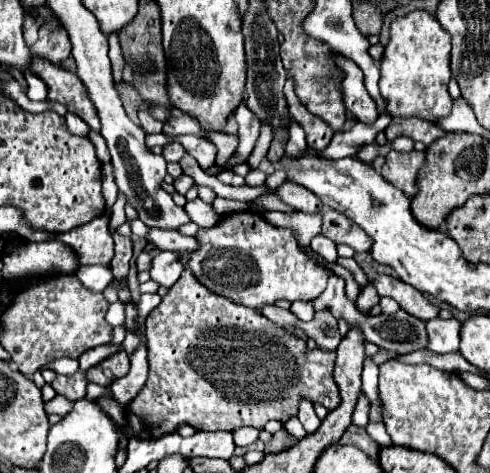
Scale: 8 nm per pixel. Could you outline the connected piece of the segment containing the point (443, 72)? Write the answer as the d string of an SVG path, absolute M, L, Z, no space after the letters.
M415 10L391 24L391 40L381 60L379 90L387 102L385 114L391 118L421 118L437 122L451 114L451 96L447 84L451 80L449 70L451 40L441 28L435 16L425 10Z

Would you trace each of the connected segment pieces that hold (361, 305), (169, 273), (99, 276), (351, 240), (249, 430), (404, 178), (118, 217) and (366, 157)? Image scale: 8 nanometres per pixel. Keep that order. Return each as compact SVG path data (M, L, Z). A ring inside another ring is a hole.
M365 284L365 286L361 288L361 292L359 292L359 296L357 296L355 306L357 306L359 312L363 312L363 314L367 316L369 310L371 310L375 304L379 304L379 294L375 292L375 286L373 286L373 284Z
M159 252L153 258L151 280L159 282L161 286L171 288L171 284L175 284L179 280L181 272L183 272L183 264L181 264L177 254L173 254L173 252Z
M83 266L77 270L77 278L93 292L103 292L113 280L113 272L111 266Z
M325 210L323 214L323 236L335 244L347 244L355 252L369 252L371 238L353 220L335 210Z
M242 427L233 432L235 444L240 447L247 447L253 444L258 439L259 434L260 430L253 427Z
M391 150L385 156L385 164L381 168L381 176L385 180L389 180L389 184L395 184L399 190L403 190L405 196L415 196L415 180L417 180L417 172L419 168L425 164L425 152L397 152Z
M119 192L115 204L112 206L112 212L109 220L109 229L112 234L120 225L126 222L125 204L125 196L121 192Z
M390 142L384 146L379 146L379 144L369 144L369 146L365 146L365 148L357 154L357 158L359 158L361 162L365 162L365 164L371 164L379 154L385 156L385 154L387 154L391 149L392 147Z

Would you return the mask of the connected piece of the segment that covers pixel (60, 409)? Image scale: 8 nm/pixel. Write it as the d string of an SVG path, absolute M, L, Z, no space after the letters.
M55 396L51 402L45 404L47 414L59 414L59 416L67 416L67 412L71 410L71 400L67 400L65 396Z

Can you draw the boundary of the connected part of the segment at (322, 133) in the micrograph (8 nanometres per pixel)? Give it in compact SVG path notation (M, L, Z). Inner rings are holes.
M289 80L285 84L285 96L287 96L287 106L289 106L289 112L291 112L291 118L295 122L301 124L301 128L305 130L305 136L307 136L307 144L313 148L313 150L325 150L333 138L333 132L331 132L331 126L327 126L323 120L319 120L317 116L313 116L303 104L301 100L295 96L293 92L293 82Z

